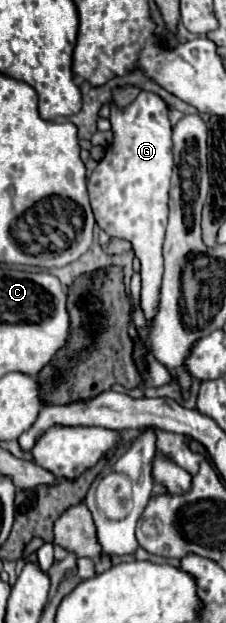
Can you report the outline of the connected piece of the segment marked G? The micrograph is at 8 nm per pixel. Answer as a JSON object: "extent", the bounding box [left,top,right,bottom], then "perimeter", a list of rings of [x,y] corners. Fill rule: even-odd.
{"extent":[88,92,174,322],"perimeter":[[[140,92],[124,110],[112,104],[110,112],[114,142],[88,178],[90,204],[98,226],[114,236],[130,240],[134,254],[142,264],[142,310],[150,322],[158,308],[158,292],[162,280],[162,242],[168,218],[168,190],[174,166],[172,128],[166,102],[154,92]]]}

